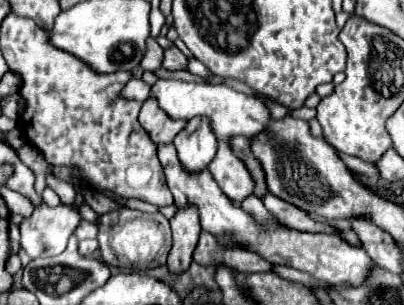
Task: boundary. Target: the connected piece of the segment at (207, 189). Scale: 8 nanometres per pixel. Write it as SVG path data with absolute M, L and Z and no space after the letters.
M174 144L158 146L158 158L160 158L160 164L162 164L164 174L166 174L166 184L174 196L174 204L180 208L186 204L196 204L200 210L202 230L208 230L212 234L232 232L240 244L246 244L250 250L258 252L268 262L292 266L296 270L308 272L314 278L324 280L324 282L334 284L334 286L342 286L342 284L360 286L362 282L366 282L370 278L372 270L376 268L376 264L368 258L368 254L364 254L362 248L348 244L340 236L298 232L298 230L284 228L284 226L274 224L274 222L272 222L272 226L270 224L268 226L256 224L244 210L232 206L232 202L222 194L222 190L218 188L218 184L214 182L214 178L210 176L208 170L200 170L200 174L188 174L180 166Z

